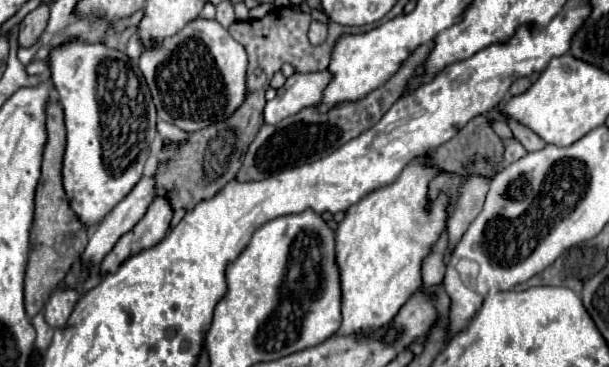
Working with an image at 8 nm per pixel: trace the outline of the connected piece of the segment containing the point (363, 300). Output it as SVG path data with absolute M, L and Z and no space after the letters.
M425 157L409 163L401 177L383 189L377 189L369 193L363 201L347 209L345 219L335 229L335 249L337 249L337 265L341 271L341 289L343 289L343 323L339 329L339 335L351 335L351 333L371 333L381 325L387 325L401 305L415 293L415 289L421 285L421 263L423 257L431 253L433 243L445 229L447 213L445 205L447 199L441 195L435 199L433 207L425 211L427 201L427 185L437 175L437 169L425 167Z

